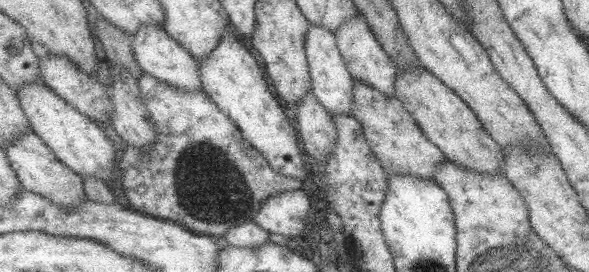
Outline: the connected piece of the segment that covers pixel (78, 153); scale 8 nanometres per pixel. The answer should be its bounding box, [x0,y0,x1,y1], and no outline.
[19,82,120,183]

